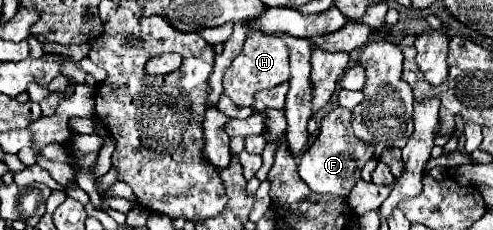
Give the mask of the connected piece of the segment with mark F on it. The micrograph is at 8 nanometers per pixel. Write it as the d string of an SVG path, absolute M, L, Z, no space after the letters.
M336 107L320 123L320 133L316 141L302 153L298 163L298 175L314 193L330 193L348 197L350 189L360 179L360 171L368 159L374 157L374 149L366 141L358 139L352 131L352 113L350 109Z

